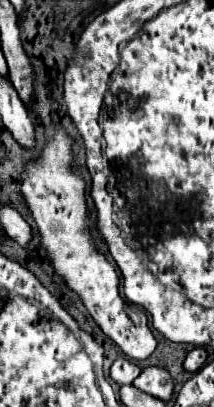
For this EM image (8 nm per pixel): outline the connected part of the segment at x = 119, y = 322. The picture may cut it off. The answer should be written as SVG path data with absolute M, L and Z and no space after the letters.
M55 130L53 138L47 142L47 146L41 152L39 162L29 164L29 172L23 178L23 186L21 192L25 196L25 202L37 222L37 228L41 232L41 244L43 248L49 252L51 256L51 264L55 268L57 274L61 274L67 282L67 286L77 292L83 300L83 304L87 306L89 314L93 316L93 320L99 324L99 328L133 360L145 360L153 354L157 340L153 336L153 332L147 326L147 316L139 306L129 306L121 296L119 296L119 276L115 272L115 268L105 260L105 256L101 252L97 252L95 244L91 242L91 234L89 234L89 220L87 220L87 204L85 204L85 182L81 180L79 174L75 174L71 170L71 162L73 162L73 140L67 138L67 134L63 130Z

